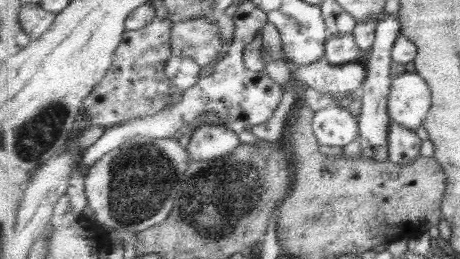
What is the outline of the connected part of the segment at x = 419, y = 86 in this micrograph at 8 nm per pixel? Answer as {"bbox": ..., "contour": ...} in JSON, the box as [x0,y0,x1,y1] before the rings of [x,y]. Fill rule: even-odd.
{"bbox":[389,72,433,129],"contour":[[[406,72],[393,80],[389,98],[390,117],[410,129],[424,126],[433,109],[433,88],[429,80],[418,72]]]}

